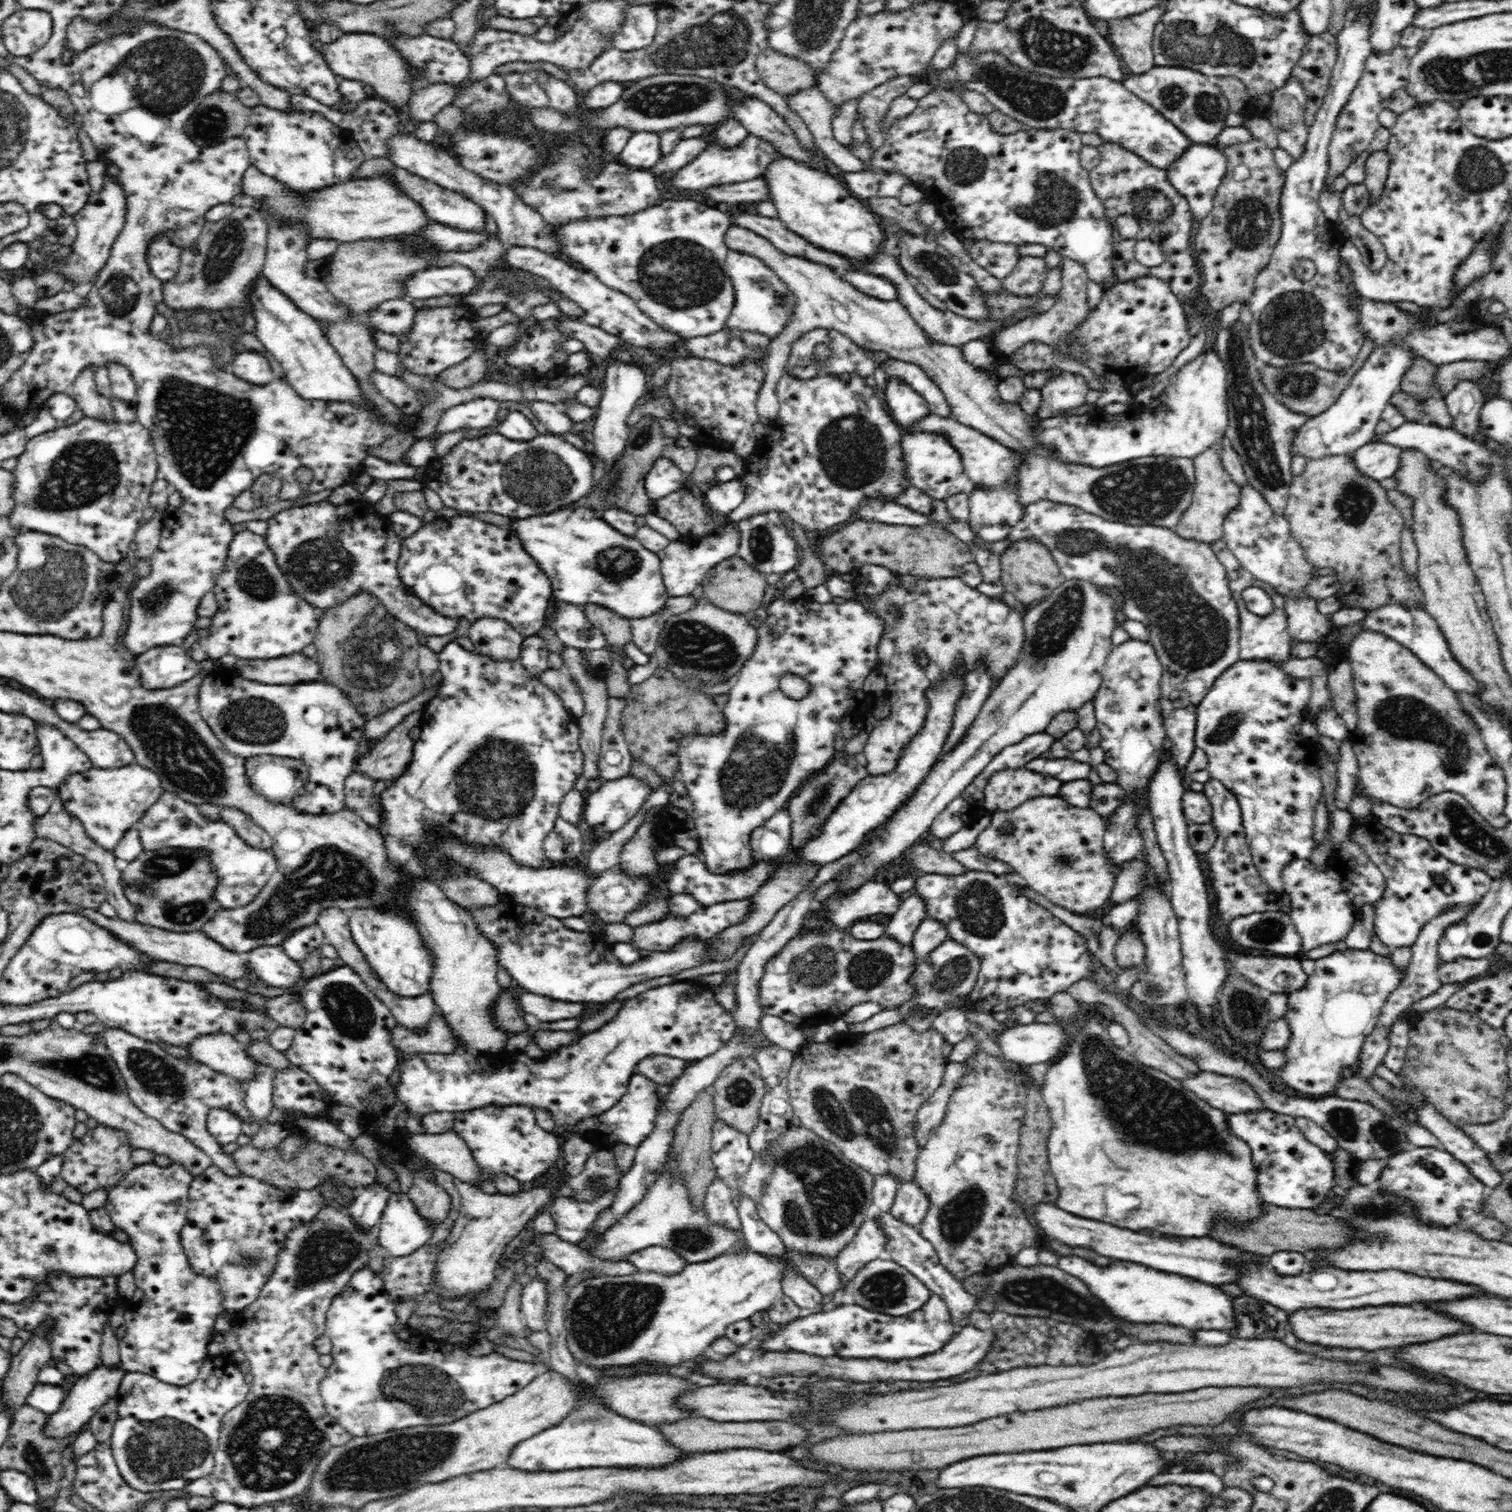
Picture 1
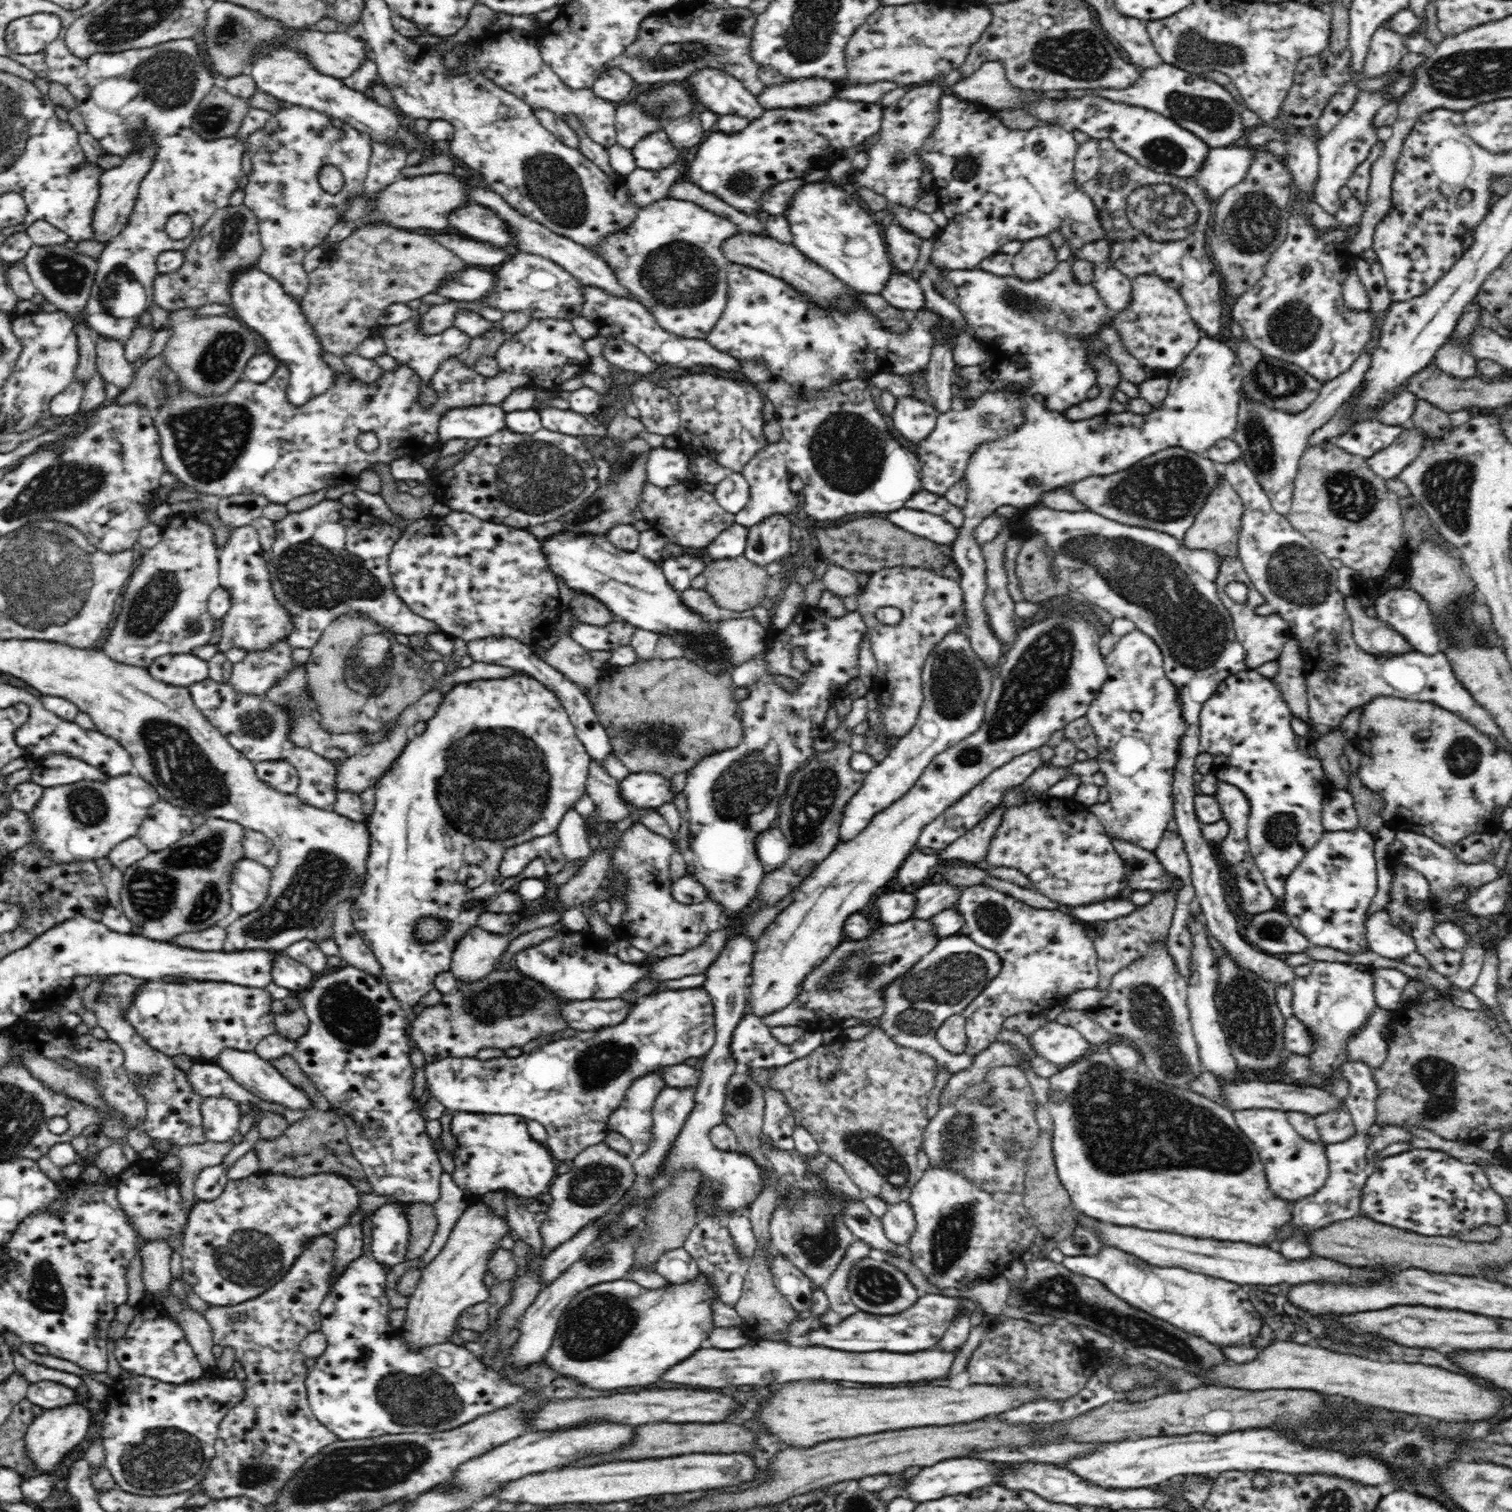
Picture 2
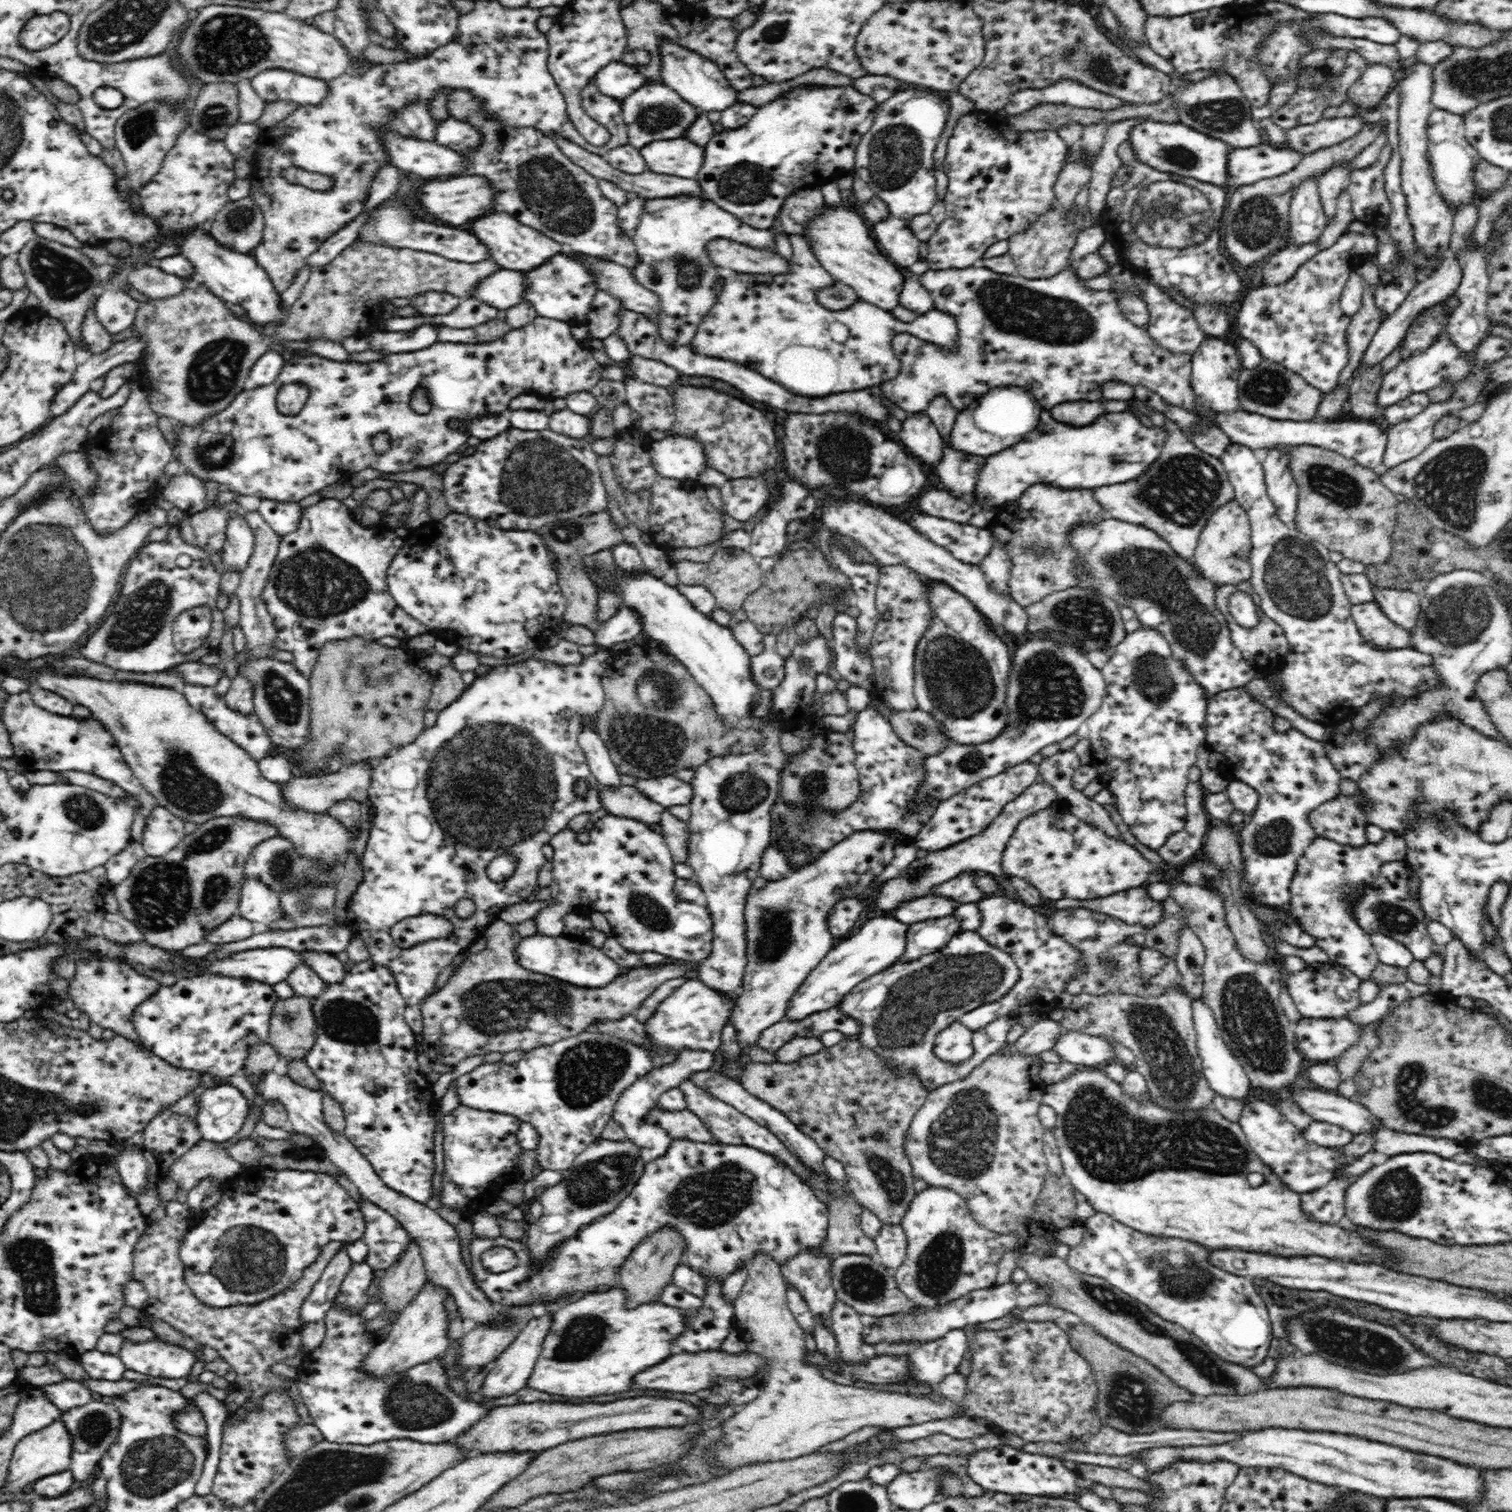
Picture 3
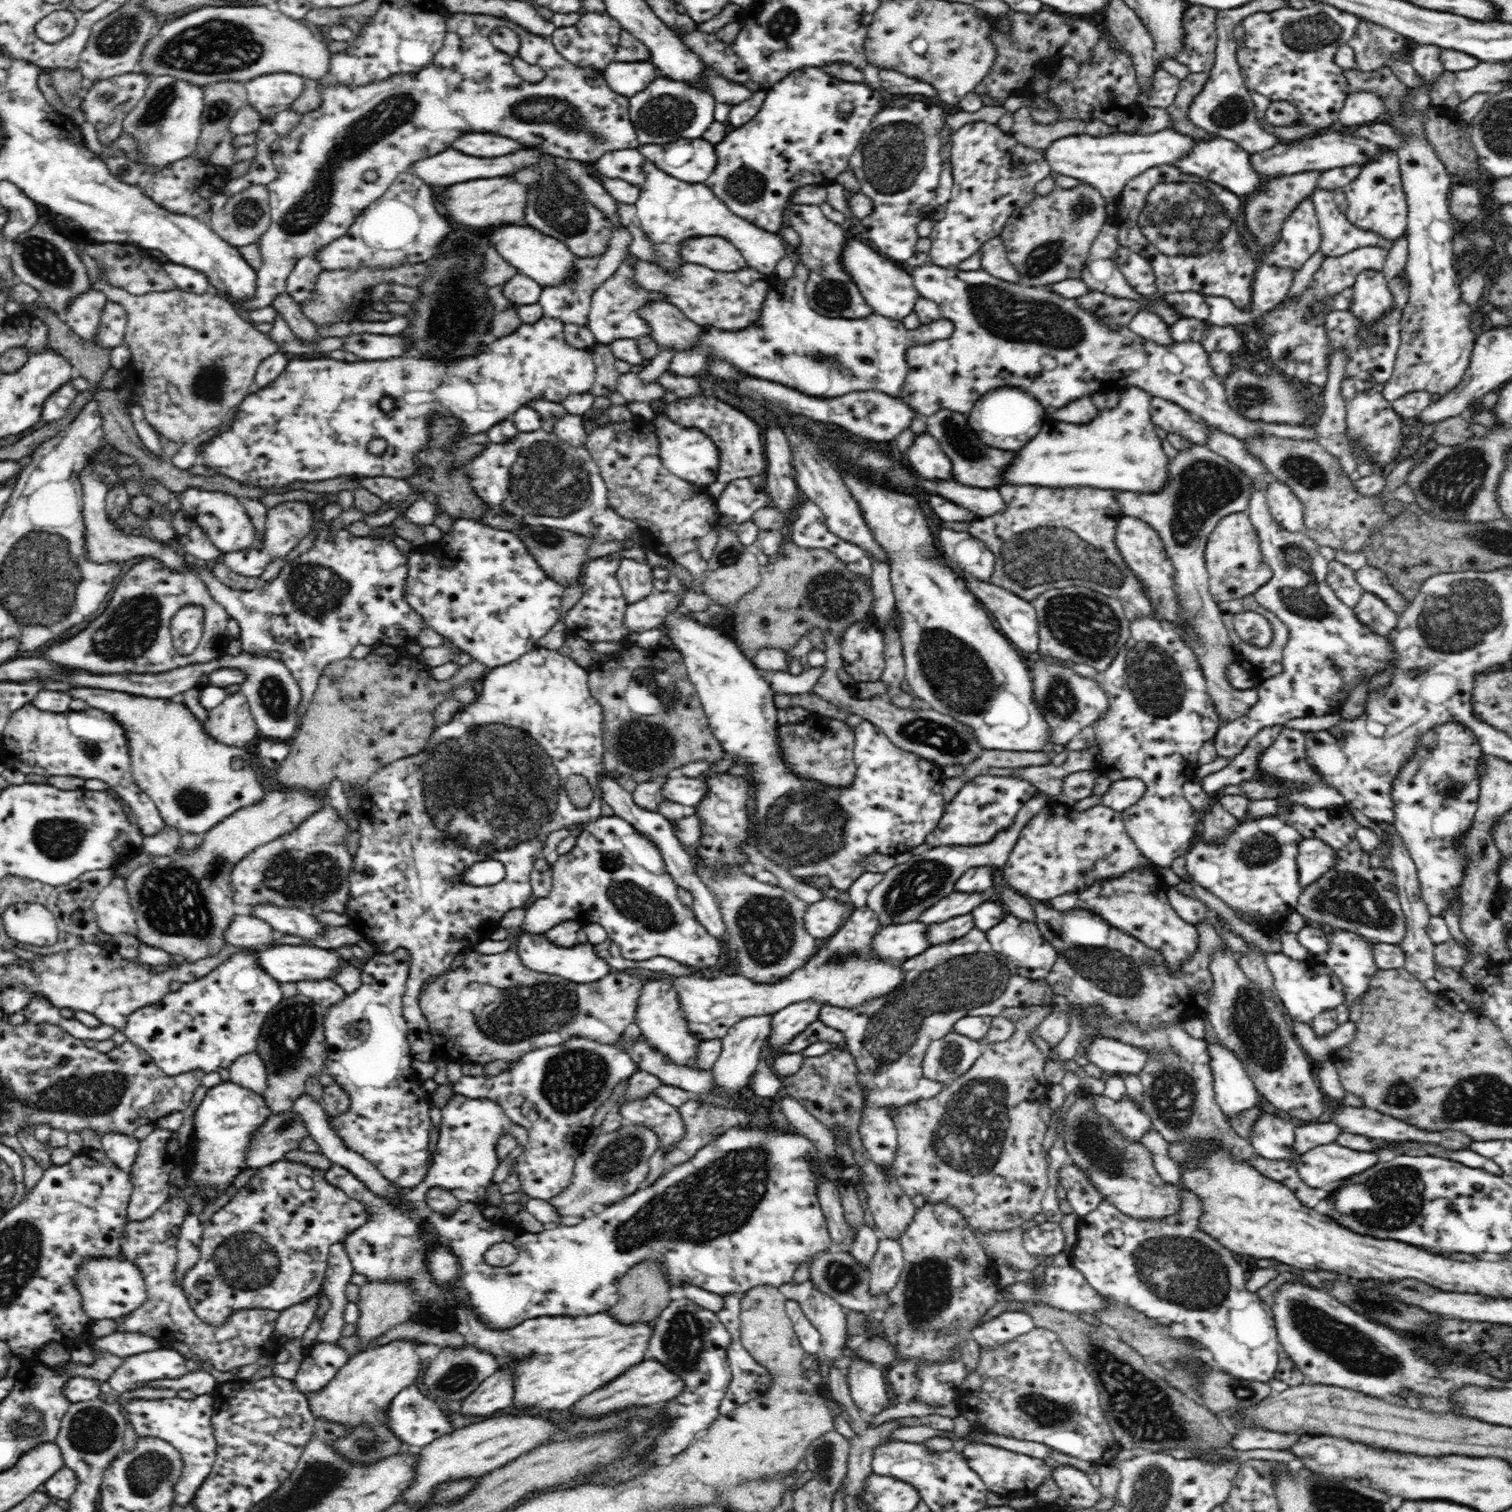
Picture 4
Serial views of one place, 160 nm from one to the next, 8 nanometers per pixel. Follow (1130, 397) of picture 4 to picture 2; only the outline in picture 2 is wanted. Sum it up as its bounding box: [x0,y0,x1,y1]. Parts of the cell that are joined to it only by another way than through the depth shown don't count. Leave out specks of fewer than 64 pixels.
[953,336,1243,666]

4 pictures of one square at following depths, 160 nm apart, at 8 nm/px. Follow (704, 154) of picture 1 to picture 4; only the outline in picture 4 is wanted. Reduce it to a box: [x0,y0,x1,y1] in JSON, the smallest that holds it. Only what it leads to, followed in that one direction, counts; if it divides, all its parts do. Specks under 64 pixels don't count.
[706,66,884,236]

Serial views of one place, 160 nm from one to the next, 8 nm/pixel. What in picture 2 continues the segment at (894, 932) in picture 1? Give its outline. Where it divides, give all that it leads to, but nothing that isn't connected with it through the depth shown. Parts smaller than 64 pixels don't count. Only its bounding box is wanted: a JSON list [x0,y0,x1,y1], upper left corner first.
[911,878,961,920]

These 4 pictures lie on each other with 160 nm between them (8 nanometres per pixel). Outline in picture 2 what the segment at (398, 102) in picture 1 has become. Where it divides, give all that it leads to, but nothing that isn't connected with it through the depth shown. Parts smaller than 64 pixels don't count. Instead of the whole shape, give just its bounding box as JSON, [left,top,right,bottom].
[201,2,367,79]

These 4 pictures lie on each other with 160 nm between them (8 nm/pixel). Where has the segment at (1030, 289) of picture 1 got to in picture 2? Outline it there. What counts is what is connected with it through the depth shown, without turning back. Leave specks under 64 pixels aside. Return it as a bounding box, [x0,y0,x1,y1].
[1013,236,1058,281]

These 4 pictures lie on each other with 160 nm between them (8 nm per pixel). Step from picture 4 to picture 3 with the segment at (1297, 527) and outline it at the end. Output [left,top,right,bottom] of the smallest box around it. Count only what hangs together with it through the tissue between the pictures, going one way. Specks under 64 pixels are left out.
[1264,446,1298,525]

